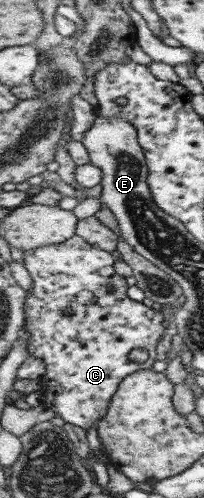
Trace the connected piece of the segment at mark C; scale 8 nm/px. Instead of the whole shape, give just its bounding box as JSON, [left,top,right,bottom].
[23,234,165,430]

